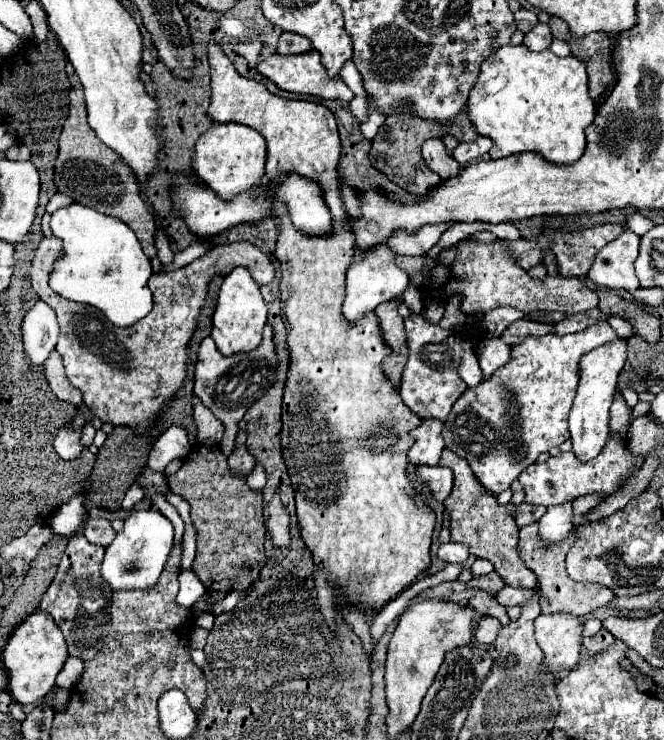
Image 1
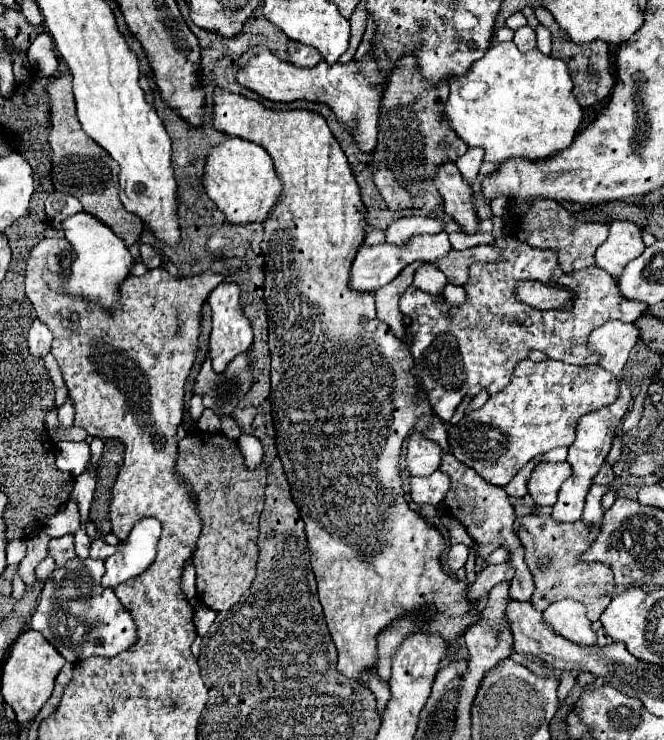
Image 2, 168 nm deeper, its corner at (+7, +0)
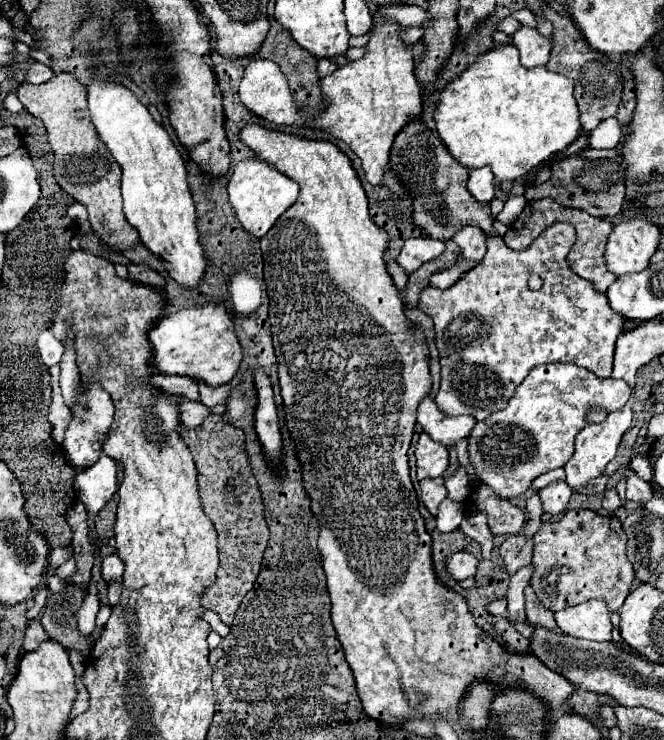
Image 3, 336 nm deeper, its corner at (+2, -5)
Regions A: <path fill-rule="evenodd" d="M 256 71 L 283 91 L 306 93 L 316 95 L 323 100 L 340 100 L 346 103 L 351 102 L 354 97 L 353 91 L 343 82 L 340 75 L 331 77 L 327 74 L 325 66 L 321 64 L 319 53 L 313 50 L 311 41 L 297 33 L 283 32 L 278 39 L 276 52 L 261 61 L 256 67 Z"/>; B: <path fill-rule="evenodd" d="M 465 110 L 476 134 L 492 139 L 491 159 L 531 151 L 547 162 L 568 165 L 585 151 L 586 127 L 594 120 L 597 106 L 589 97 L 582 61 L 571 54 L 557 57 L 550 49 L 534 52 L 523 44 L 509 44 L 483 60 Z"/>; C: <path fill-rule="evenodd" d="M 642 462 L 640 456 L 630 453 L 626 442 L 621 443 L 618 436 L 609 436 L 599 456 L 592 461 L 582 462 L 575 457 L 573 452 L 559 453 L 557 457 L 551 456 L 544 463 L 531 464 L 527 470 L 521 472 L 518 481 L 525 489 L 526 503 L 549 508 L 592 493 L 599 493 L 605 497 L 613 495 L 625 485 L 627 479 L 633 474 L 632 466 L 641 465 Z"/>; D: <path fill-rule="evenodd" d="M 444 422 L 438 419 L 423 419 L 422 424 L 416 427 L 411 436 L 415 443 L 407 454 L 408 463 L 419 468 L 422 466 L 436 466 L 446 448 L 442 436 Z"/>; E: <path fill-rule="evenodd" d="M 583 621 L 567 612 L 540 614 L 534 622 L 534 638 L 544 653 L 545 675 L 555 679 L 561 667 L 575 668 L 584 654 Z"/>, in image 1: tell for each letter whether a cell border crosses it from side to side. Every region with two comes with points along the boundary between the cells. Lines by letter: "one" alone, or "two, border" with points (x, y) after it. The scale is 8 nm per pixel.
A: two, border (312, 50), (290, 54), (276, 52)
B: one
C: one
D: one
E: one

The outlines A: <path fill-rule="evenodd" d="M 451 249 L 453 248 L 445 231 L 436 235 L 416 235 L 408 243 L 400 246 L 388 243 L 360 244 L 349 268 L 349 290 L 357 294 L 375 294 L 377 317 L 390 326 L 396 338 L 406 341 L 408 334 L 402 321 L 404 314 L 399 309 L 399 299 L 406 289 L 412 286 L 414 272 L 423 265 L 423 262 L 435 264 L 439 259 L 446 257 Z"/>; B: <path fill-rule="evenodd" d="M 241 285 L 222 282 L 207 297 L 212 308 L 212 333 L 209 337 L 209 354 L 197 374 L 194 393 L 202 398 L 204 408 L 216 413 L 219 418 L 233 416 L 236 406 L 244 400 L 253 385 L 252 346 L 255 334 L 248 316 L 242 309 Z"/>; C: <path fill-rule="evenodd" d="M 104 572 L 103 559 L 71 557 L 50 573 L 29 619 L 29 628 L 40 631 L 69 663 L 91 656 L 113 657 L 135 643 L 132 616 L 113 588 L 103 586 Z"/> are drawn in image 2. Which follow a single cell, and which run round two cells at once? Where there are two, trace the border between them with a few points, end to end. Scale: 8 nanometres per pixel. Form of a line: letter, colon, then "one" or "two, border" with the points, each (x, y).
A: two, border (422, 262), (420, 260), (410, 262), (386, 285), (374, 293)
B: two, border (249, 350), (247, 349), (238, 354), (221, 372), (216, 372), (211, 367), (209, 354)
C: one

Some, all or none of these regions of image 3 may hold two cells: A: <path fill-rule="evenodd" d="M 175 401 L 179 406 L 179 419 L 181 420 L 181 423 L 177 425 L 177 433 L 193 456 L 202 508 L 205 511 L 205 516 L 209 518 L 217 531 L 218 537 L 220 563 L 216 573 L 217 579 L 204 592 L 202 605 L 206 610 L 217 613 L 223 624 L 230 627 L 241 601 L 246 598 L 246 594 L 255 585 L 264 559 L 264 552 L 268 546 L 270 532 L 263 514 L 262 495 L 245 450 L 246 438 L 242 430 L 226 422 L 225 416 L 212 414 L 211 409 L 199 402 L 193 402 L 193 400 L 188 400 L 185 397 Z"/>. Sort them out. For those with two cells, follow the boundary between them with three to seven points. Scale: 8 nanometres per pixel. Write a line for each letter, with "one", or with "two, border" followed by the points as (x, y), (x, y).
A: two, border (210, 413), (201, 423), (195, 426), (189, 427), (181, 423)

